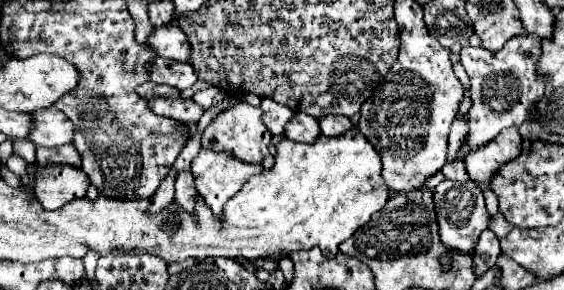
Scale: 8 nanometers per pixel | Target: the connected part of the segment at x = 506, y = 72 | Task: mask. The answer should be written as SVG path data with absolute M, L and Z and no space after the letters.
M519 35L507 41L507 45L499 51L487 51L483 47L463 47L461 49L461 65L465 67L467 75L471 77L471 109L469 109L469 133L463 139L463 147L459 149L455 159L463 161L471 151L487 145L487 141L495 139L499 131L509 127L521 127L529 117L533 121L539 121L539 109L535 105L539 103L539 97L545 93L545 79L537 69L541 53L541 39L535 35Z

